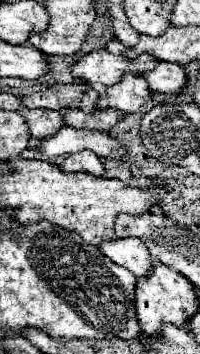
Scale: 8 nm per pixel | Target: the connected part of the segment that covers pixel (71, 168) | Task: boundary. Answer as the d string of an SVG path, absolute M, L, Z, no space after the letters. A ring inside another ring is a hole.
M79 151L79 153L73 153L69 155L63 165L61 165L61 171L63 173L77 173L77 171L83 171L83 173L91 173L95 177L101 177L105 173L105 167L103 167L103 161L91 153L91 151Z

